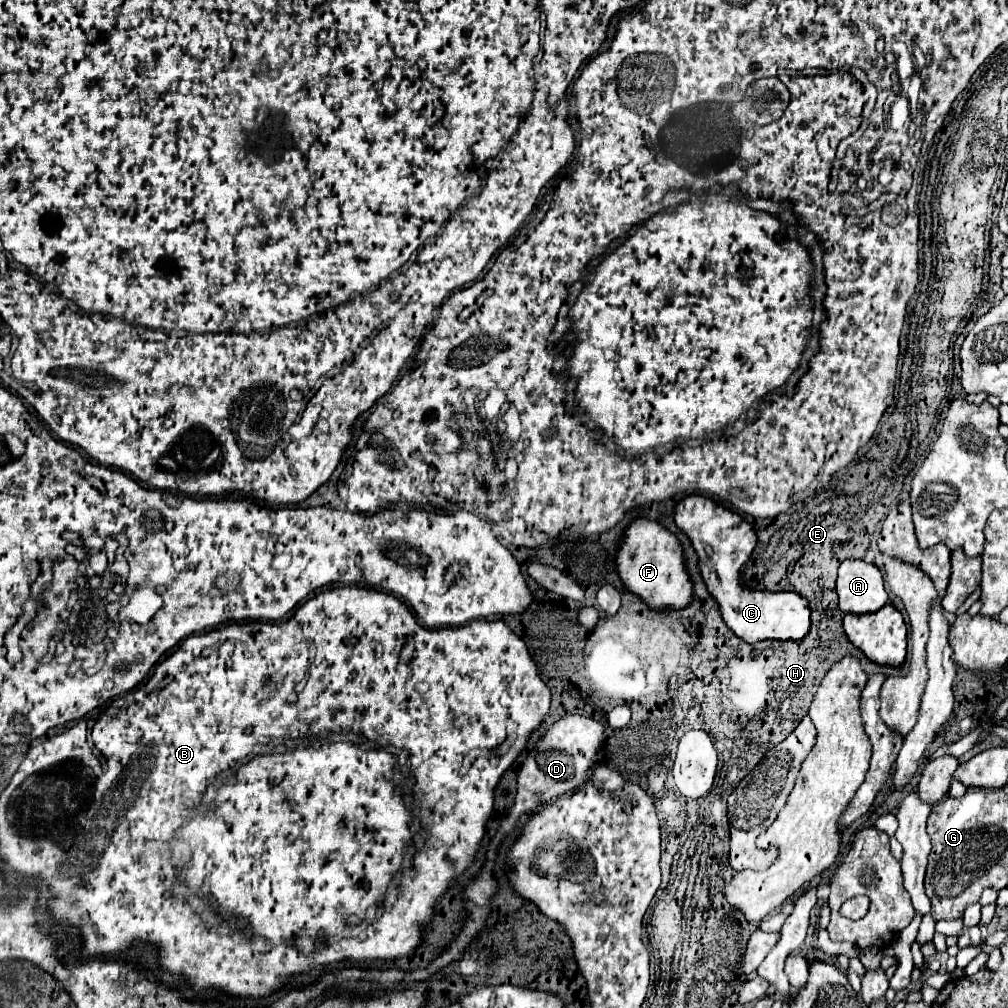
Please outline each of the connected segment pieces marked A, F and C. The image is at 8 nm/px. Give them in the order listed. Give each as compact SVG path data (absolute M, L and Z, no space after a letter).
M862 559L840 563L836 591L844 613L874 613L888 601L880 569Z
M636 519L630 523L630 527L624 531L624 541L616 555L616 565L626 589L638 593L640 597L646 597L646 601L650 601L652 609L656 611L666 607L682 607L692 599L692 581L684 567L680 541L656 521Z
M690 495L676 505L674 521L682 533L692 541L698 555L698 569L708 593L716 599L724 623L746 643L764 639L802 639L810 629L808 601L790 591L756 591L742 583L742 567L750 561L756 547L756 531L738 513L716 505L712 499Z

